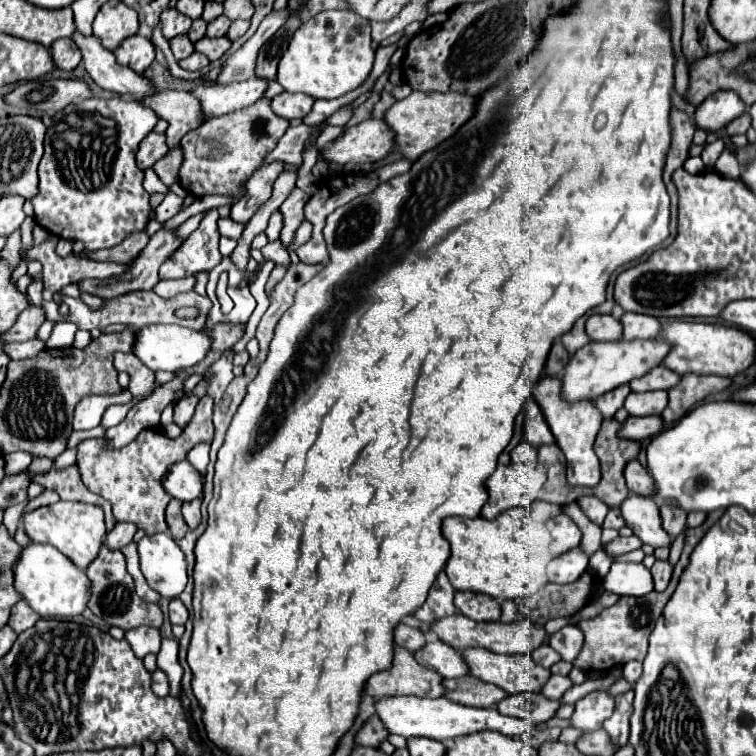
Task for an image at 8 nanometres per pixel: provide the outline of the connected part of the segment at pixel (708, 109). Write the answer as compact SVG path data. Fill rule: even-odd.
M716 91L710 95L694 113L696 129L706 133L726 127L732 119L740 117L746 111L746 105L734 91Z

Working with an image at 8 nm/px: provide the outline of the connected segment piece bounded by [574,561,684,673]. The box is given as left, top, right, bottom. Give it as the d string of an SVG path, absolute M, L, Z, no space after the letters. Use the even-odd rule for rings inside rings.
M680 561L676 565L672 581L670 581L668 589L662 591L662 593L652 591L644 597L620 597L616 605L604 609L600 615L596 615L592 619L580 619L576 623L576 627L580 627L582 633L584 633L584 647L578 655L578 659L574 661L574 667L590 673L590 671L608 671L608 669L612 669L616 665L624 665L632 659L644 661L652 627L654 627L656 619L662 615L664 605L672 597L682 569L684 569L684 561Z

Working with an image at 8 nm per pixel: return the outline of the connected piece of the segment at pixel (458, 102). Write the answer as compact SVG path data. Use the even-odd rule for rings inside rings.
M412 91L402 101L396 101L386 111L386 123L396 131L396 149L404 153L406 159L416 161L426 151L440 145L444 139L450 139L468 119L472 119L472 113L476 111L478 97L472 95L460 95L460 93L422 93Z

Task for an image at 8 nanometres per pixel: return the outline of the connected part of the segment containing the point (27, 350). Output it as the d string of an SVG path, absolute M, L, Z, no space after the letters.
M28 339L22 343L4 345L4 353L10 359L28 359L32 355L38 355L42 349L44 349L44 341L40 341L40 339Z

